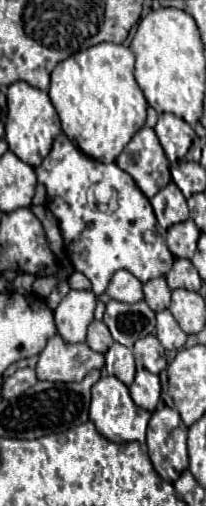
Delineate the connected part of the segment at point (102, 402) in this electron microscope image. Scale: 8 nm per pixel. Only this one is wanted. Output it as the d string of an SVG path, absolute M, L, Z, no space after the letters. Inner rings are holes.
M111 375L101 377L93 387L91 387L91 409L89 409L89 419L95 423L97 431L113 441L113 443L125 443L125 441L141 441L145 443L145 429L149 423L151 413L137 407L129 395L129 389Z

